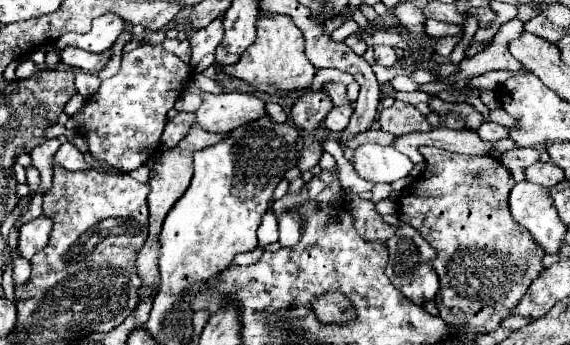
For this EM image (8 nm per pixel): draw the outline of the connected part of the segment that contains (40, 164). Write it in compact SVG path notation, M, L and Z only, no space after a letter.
M45 140L45 144L39 144L37 148L33 148L31 152L31 160L33 166L39 170L41 182L39 182L39 192L49 192L51 188L51 178L53 178L53 158L55 152L59 150L59 140Z

